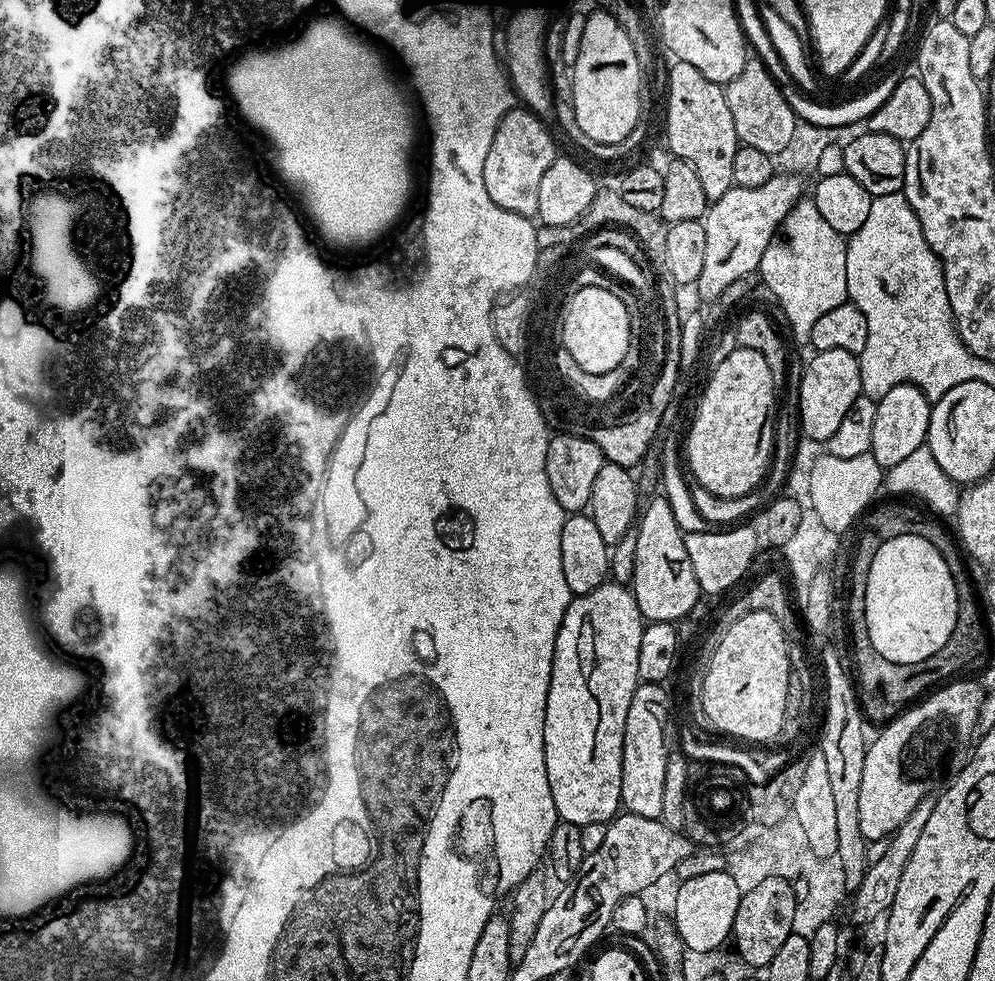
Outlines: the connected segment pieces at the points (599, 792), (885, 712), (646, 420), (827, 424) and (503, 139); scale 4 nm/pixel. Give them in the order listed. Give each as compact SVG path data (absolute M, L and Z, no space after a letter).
M623 583L599 584L590 594L573 596L568 603L554 646L552 677L546 698L544 757L550 794L554 794L557 817L565 824L608 824L621 811L622 746L626 730L626 710L641 683L638 650L646 621L638 610L631 587Z
M858 630L850 633L850 668L854 673L854 685L858 693L860 707L863 714L869 721L880 720L879 722L887 722L900 715L905 708L902 702L906 702L906 694L902 692L902 688L906 686L910 699L914 702L914 694L918 694L918 686L916 682L920 682L922 690L925 694L933 691L926 684L926 661L917 664L899 664L898 662L890 662L890 658L882 658L882 654L878 654L878 650L874 650L872 644L860 644L860 634Z
M661 283L658 288L658 308L662 313L662 324L668 329L667 340L672 340L672 344L668 344L668 368L664 368L664 380L660 380L660 388L656 388L656 396L652 396L652 409L644 412L644 416L640 416L640 420L636 420L636 424L628 424L628 428L621 430L606 430L606 434L595 433L591 439L603 450L604 459L607 463L617 464L629 470L635 469L635 464L640 464L644 460L644 455L657 443L658 437L661 435L662 427L660 423L664 420L664 411L672 404L672 395L676 392L676 383L680 380L682 369L680 366L680 343L682 342L682 312L676 309L676 300L672 297L674 291L671 283Z
M846 350L816 352L800 376L800 432L805 436L827 442L838 430L842 417L862 395L860 391L860 361L857 353Z
M516 106L500 119L496 127L490 150L486 154L484 181L486 194L490 194L493 202L502 206L502 210L529 218L536 216L538 186L558 155L556 144L544 124L547 123L535 112Z

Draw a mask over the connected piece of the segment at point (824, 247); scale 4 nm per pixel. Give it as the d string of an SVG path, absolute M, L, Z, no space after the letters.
M801 198L788 211L779 235L770 242L770 246L766 246L758 276L762 284L772 291L777 306L784 311L794 339L811 341L818 318L848 300L847 249L845 237L840 236L834 226L829 226L826 218L822 218L816 201L812 198Z

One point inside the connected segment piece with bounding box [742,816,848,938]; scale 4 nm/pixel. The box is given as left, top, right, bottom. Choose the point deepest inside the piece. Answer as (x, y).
(782, 850)

